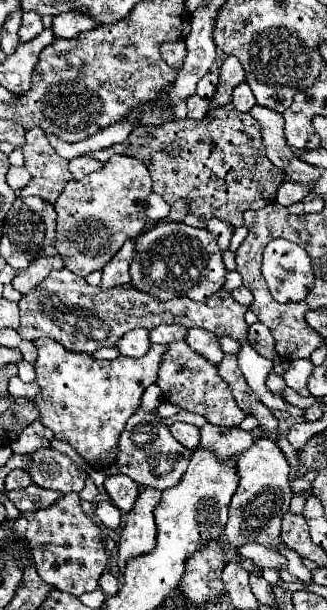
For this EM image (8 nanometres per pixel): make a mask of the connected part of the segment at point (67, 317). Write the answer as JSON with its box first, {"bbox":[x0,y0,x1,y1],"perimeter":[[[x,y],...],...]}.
{"bbox":[17,269,305,417],"perimeter":[[[59,269],[49,273],[41,285],[37,285],[29,295],[23,295],[19,301],[21,309],[21,325],[17,333],[21,339],[35,341],[37,337],[49,337],[61,343],[69,351],[81,351],[81,353],[93,353],[99,347],[115,347],[117,341],[131,329],[135,327],[145,327],[153,329],[161,323],[181,323],[185,327],[201,327],[207,329],[215,335],[227,335],[237,341],[241,341],[241,349],[237,353],[239,369],[245,375],[247,385],[257,393],[263,405],[269,409],[279,409],[287,411],[291,417],[303,417],[305,409],[299,409],[295,405],[289,405],[283,401],[279,395],[273,395],[265,387],[265,379],[269,371],[273,369],[273,363],[269,359],[262,357],[249,345],[247,341],[247,323],[245,323],[245,313],[247,307],[239,305],[231,293],[225,289],[213,293],[207,301],[191,301],[189,297],[179,297],[167,303],[157,301],[155,297],[147,293],[139,293],[133,289],[133,285],[123,285],[123,287],[113,287],[109,291],[101,291],[97,287],[87,285],[83,277],[77,277],[69,269]]]}

